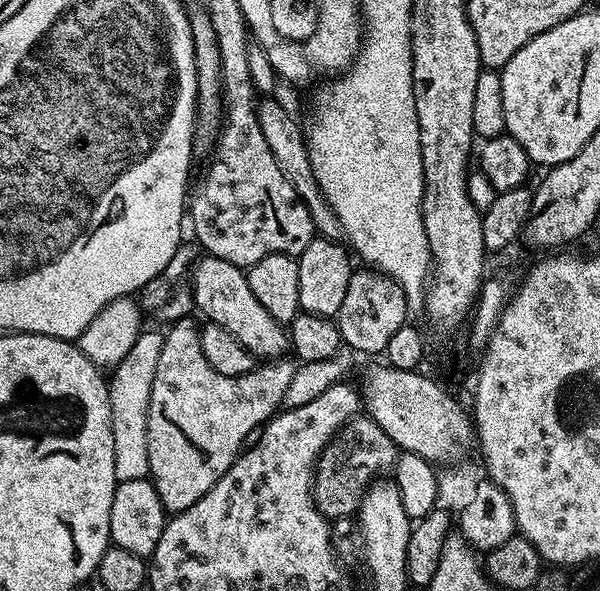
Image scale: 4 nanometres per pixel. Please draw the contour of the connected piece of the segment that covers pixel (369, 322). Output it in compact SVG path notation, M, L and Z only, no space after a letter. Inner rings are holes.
M371 271L353 275L350 286L346 290L346 298L338 313L338 329L340 339L353 353L377 352L383 353L390 338L400 328L405 327L410 311L404 291L395 280L381 278ZM369 272L369 273L368 273ZM376 275L376 276L371 276ZM380 279L380 280L379 280Z

